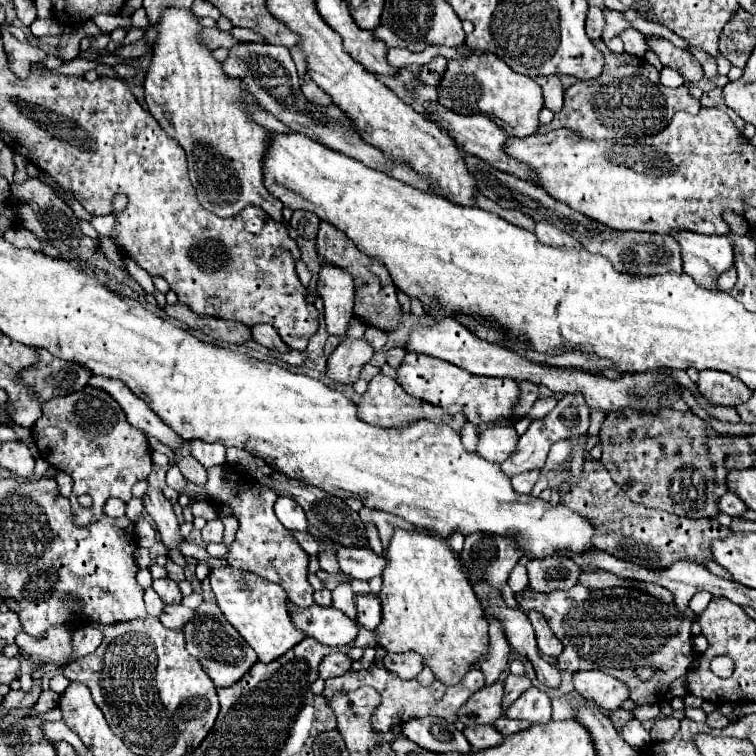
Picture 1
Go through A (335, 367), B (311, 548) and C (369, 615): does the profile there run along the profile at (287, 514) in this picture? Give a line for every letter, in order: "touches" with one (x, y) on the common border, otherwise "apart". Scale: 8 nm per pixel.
A: apart
B: touches (301, 531)
C: apart

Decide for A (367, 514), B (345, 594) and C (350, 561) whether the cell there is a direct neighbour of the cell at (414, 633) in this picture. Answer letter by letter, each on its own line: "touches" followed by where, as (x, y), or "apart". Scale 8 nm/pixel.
A: touches (393, 531)
B: apart
C: touches (385, 563)

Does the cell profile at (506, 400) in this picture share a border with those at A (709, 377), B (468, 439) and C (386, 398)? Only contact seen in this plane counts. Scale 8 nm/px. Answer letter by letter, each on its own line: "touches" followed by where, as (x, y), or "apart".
A: apart
B: touches (472, 422)
C: touches (429, 402)

